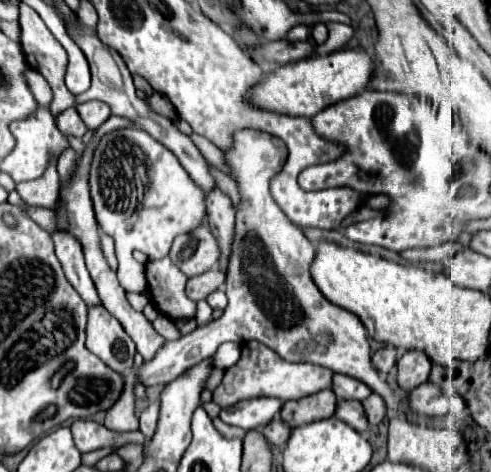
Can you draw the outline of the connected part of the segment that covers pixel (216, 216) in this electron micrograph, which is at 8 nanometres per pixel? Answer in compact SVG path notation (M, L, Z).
M215 190L207 194L207 220L209 230L217 238L221 248L219 268L223 274L227 274L227 264L231 256L231 244L233 244L233 232L235 232L235 208L227 194L221 190Z

